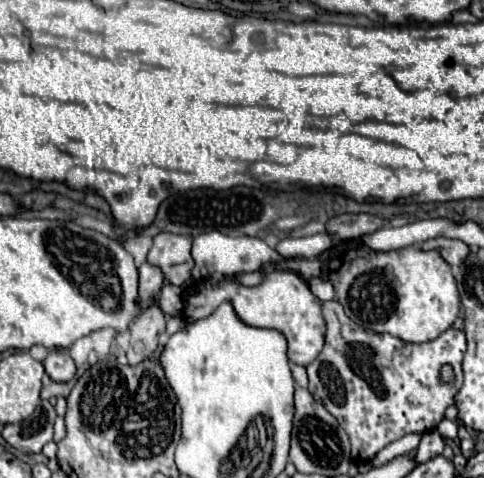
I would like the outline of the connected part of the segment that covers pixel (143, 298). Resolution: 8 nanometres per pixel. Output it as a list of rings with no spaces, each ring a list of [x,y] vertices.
[[[142,264],[138,272],[138,304],[144,304],[155,296],[161,290],[163,282],[164,276],[162,272],[158,272],[158,268]]]

